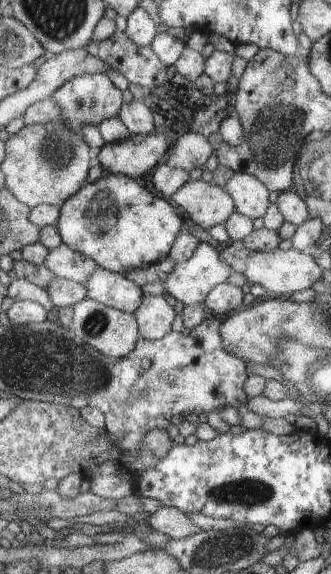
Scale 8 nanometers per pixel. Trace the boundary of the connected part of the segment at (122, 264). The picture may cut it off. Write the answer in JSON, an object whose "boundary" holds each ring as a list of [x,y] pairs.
{"boundary":[[[105,173],[100,179],[86,184],[78,194],[65,201],[56,227],[63,244],[68,245],[70,249],[94,259],[99,268],[126,275],[134,269],[142,270],[158,261],[168,259],[174,243],[184,232],[185,223],[170,202],[138,185],[136,179],[120,173]]]}

